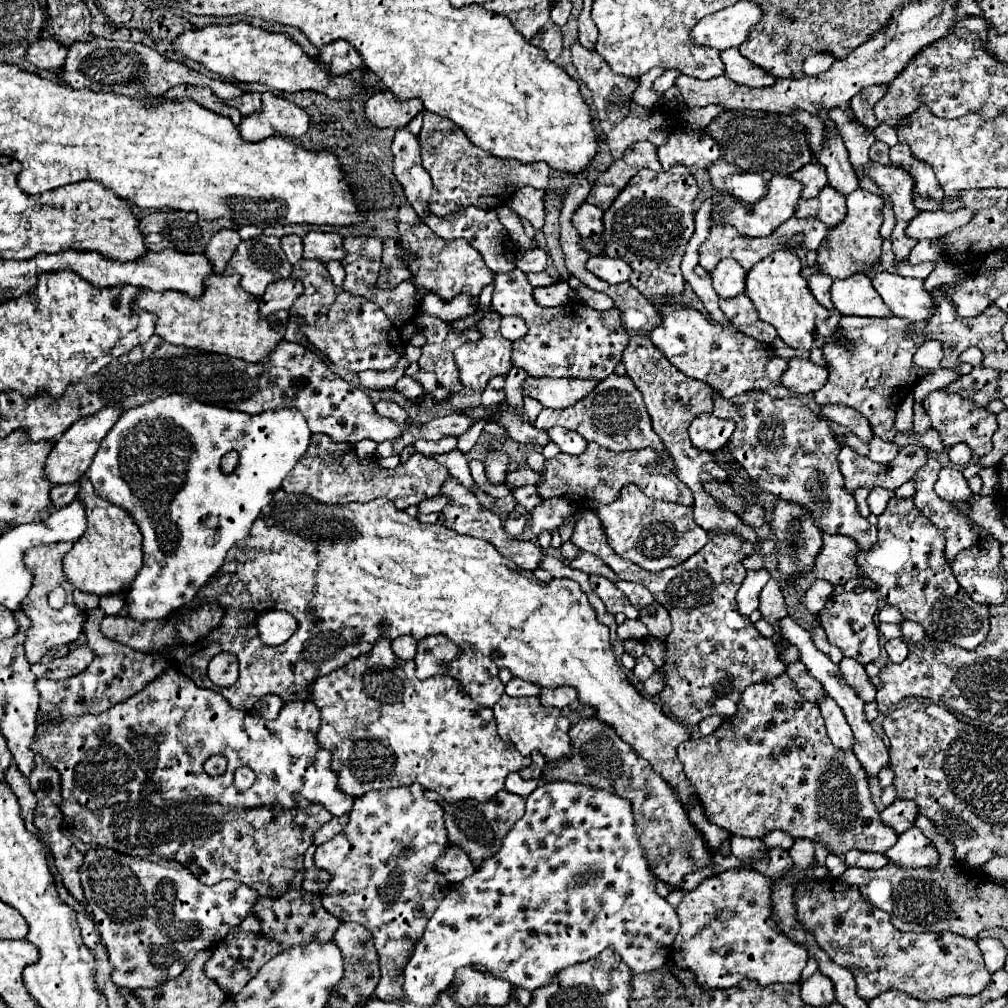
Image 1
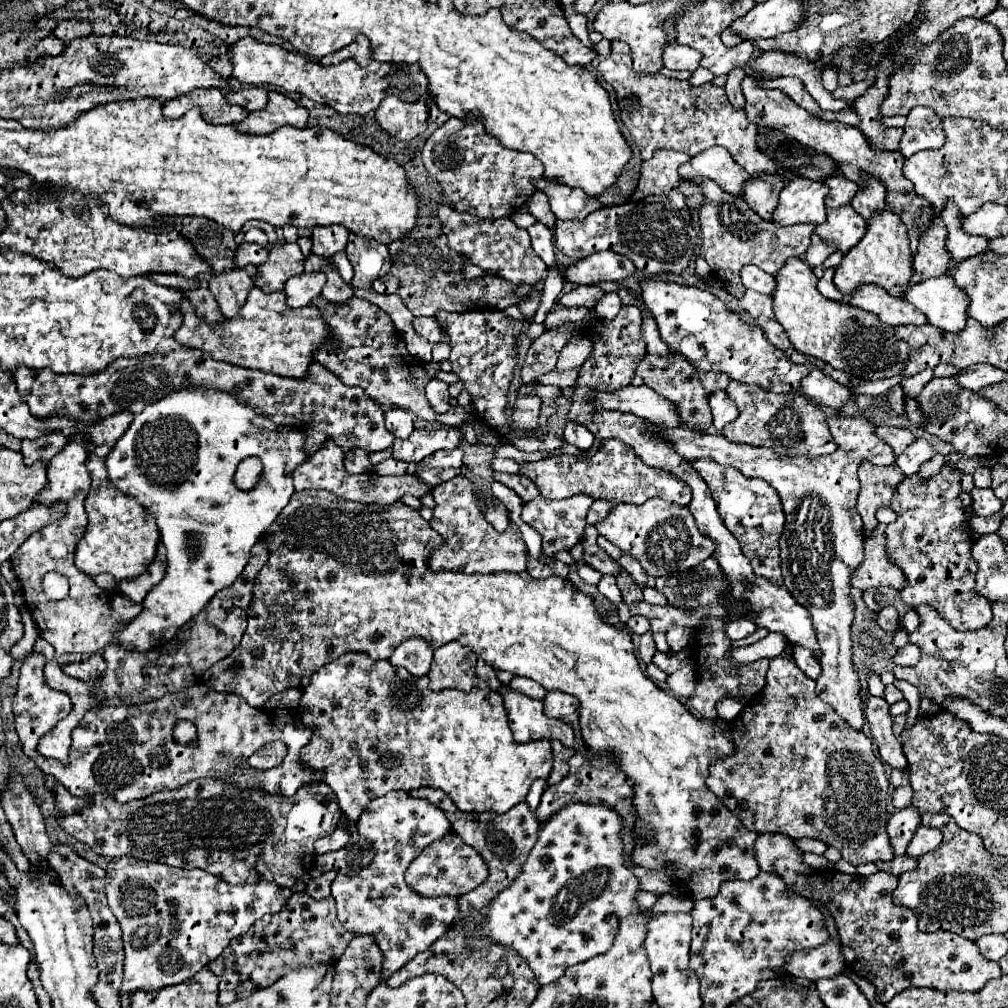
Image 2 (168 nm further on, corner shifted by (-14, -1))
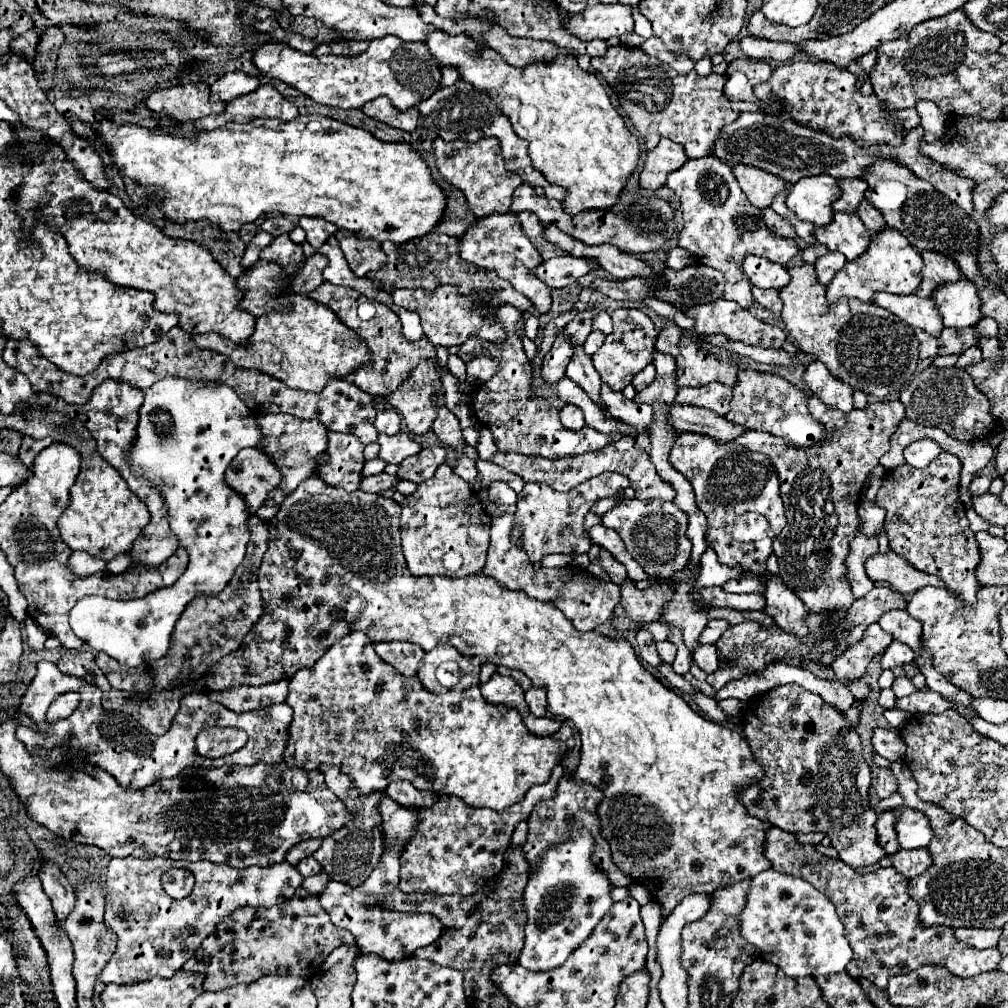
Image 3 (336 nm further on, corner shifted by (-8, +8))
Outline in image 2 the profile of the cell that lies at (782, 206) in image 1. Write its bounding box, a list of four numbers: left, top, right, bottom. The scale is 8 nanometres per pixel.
[774,177,828,225]

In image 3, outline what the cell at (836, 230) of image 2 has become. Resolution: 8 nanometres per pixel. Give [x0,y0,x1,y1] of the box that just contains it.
[814,212,870,260]

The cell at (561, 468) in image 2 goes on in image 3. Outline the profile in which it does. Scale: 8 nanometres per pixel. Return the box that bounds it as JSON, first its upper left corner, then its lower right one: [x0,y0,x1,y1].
[492,436,676,500]

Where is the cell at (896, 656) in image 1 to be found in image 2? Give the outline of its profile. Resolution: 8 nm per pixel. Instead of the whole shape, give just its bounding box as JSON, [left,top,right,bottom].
[894,643,920,665]

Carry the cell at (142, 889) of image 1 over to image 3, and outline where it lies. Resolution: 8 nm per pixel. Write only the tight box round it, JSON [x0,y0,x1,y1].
[100,858,300,984]

